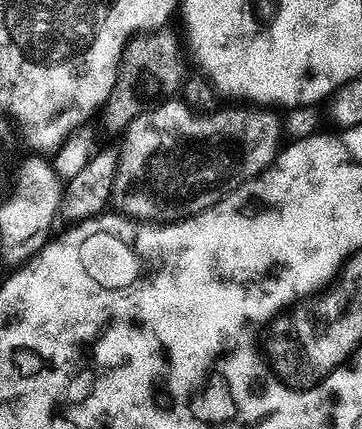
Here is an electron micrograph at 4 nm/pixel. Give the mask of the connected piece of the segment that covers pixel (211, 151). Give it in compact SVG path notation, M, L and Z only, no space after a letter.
M168 98L163 102L153 103L145 107L136 117L130 121L129 126L122 133L121 144L118 144L120 157L118 158L118 168L114 174L114 184L112 186L112 197L110 204L113 209L121 216L129 216L131 220L146 224L173 224L176 220L185 220L188 216L198 214L207 208L213 208L221 198L230 194L242 182L254 178L260 171L267 168L276 159L276 153L282 147L282 120L271 107L268 106L228 106L232 108L217 107L214 112L203 114L190 110L185 106L183 99Z

